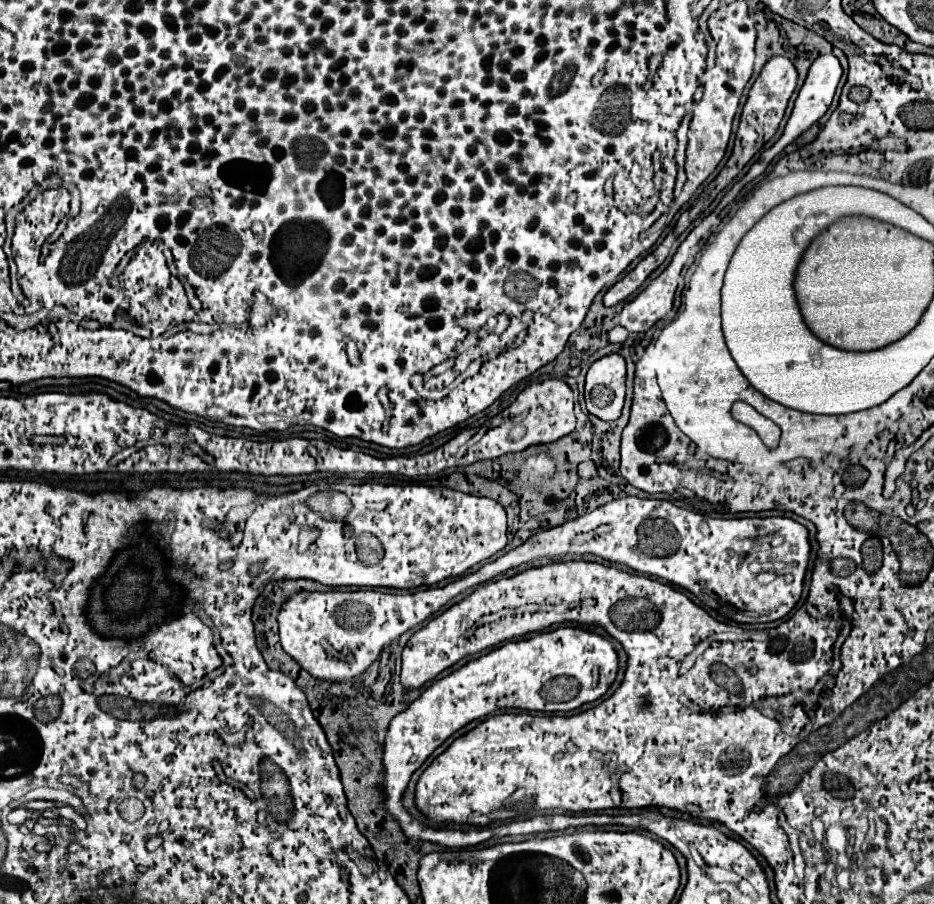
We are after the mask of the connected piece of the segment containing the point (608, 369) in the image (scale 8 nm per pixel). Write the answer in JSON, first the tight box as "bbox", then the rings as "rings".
{"bbox":[585,353,625,421],"rings":[[[617,353],[597,359],[585,379],[587,411],[603,421],[621,417],[625,401],[625,359]]]}

